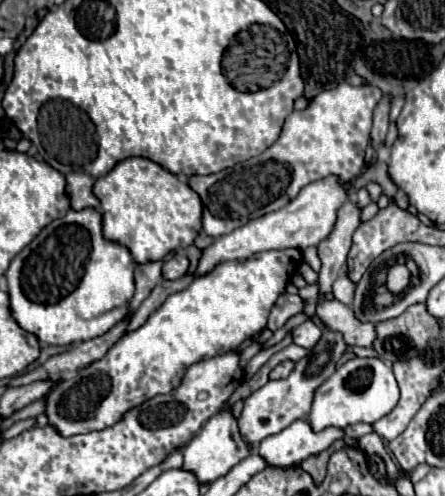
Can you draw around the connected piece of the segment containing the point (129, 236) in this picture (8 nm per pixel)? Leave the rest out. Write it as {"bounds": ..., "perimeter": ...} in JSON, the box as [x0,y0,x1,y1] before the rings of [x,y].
{"bounds":[93,158,203,264],"perimeter":[[[127,158],[119,162],[109,174],[95,180],[93,194],[101,200],[105,238],[127,246],[131,256],[139,264],[161,260],[171,252],[191,246],[201,230],[201,214],[203,214],[201,198],[189,188],[189,184],[181,182],[175,174],[167,172],[163,166],[155,164],[149,158]]]}

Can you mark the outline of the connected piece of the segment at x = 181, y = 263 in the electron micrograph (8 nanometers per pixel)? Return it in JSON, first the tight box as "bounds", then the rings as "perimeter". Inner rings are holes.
{"bounds":[161,254,189,280],"perimeter":[[[173,254],[171,258],[167,258],[167,262],[161,268],[161,276],[163,280],[177,280],[181,276],[185,276],[189,268],[189,260],[185,254]]]}

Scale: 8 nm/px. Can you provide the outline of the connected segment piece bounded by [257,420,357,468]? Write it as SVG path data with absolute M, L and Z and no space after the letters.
M297 420L279 434L263 438L257 452L271 468L293 468L305 458L323 452L337 439L344 440L347 446L357 444L357 440L347 437L341 429L327 428L317 434L307 420Z

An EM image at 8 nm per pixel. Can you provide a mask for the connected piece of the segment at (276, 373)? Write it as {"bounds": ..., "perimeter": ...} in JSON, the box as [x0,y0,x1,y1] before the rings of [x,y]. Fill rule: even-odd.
{"bounds":[269,360,293,380],"perimeter":[[[283,360],[281,364],[277,364],[273,370],[271,370],[271,374],[269,374],[269,380],[279,380],[279,378],[287,378],[289,374],[291,374],[291,370],[293,370],[293,362],[291,360]]]}

